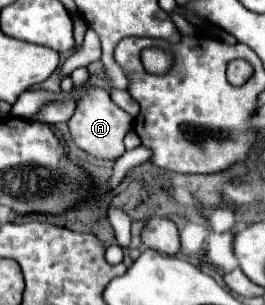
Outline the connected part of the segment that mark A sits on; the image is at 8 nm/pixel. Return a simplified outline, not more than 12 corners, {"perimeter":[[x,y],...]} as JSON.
{"perimeter":[[87,67],[71,73],[83,89],[69,119],[73,141],[101,159],[125,153],[129,113],[97,87]]}

